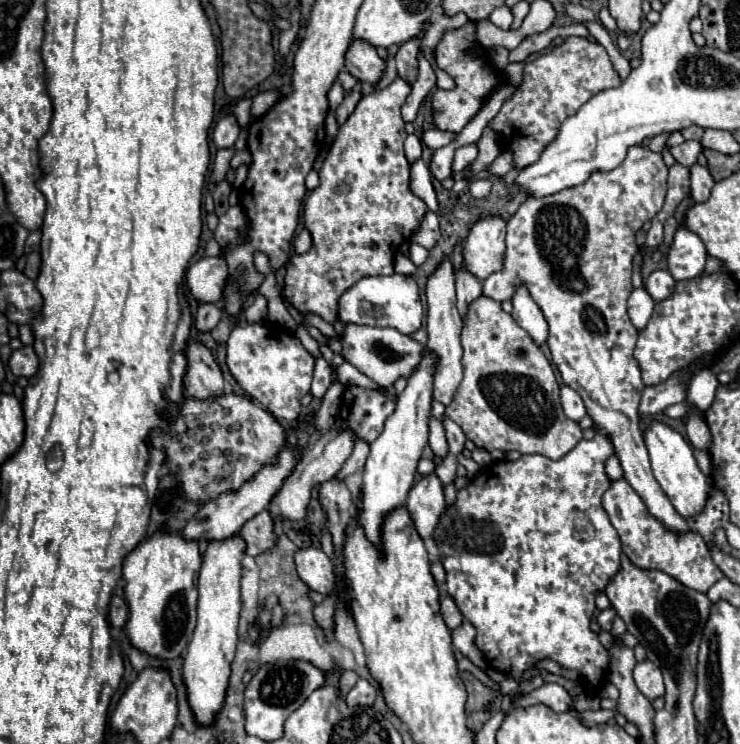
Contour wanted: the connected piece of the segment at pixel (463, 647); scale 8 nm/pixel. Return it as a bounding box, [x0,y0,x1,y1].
[452,622,488,670]

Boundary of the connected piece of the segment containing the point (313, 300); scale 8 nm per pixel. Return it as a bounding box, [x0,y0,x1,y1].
[284,78,428,322]

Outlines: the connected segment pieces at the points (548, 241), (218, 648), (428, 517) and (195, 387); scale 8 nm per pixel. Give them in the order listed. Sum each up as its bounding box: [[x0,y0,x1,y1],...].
[[484,146,688,534],[184,534,246,724],[406,472,446,538],[184,342,224,400]]

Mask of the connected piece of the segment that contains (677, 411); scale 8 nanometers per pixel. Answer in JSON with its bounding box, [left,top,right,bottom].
[666,368,718,418]

